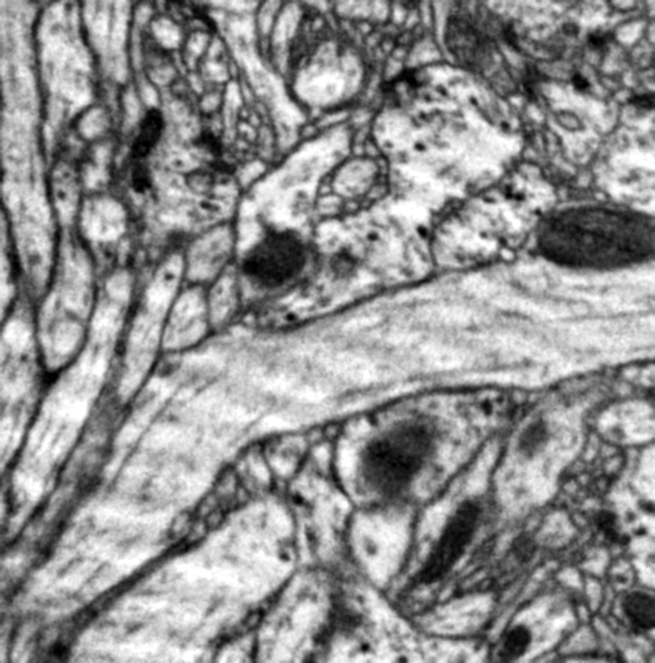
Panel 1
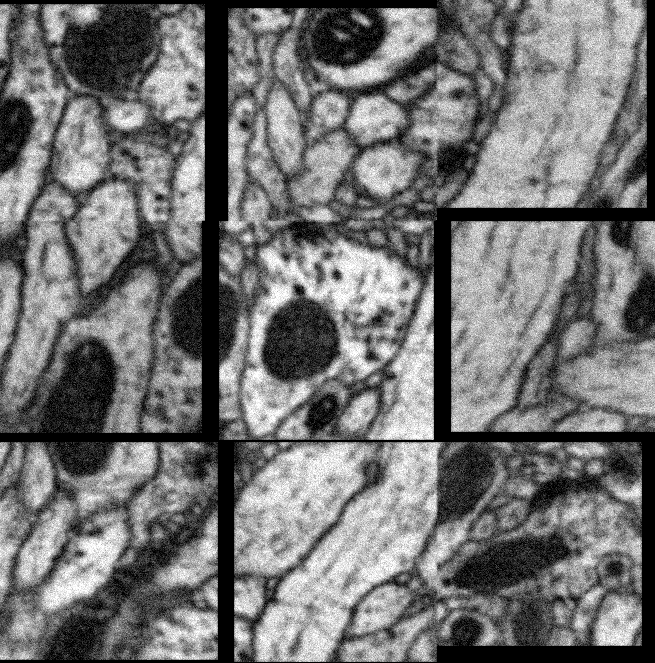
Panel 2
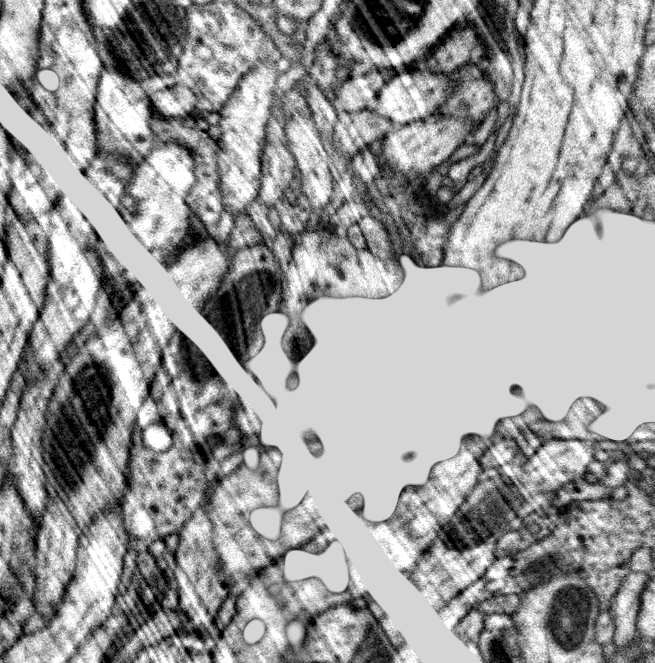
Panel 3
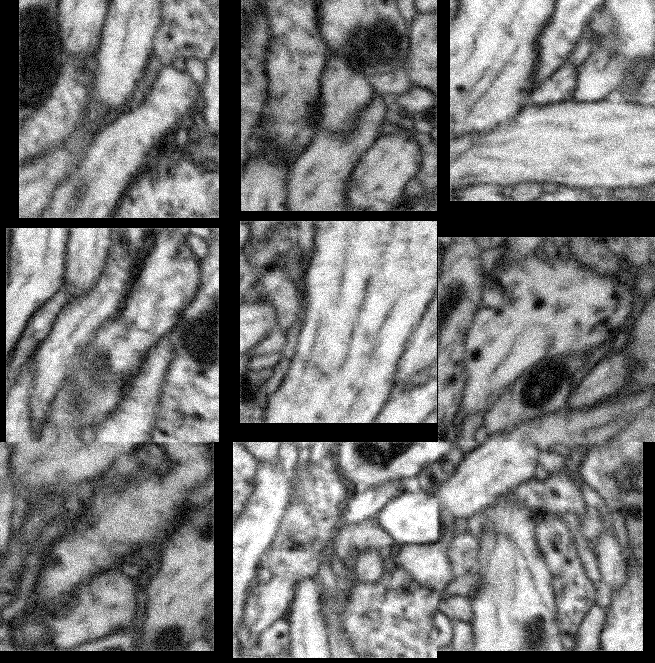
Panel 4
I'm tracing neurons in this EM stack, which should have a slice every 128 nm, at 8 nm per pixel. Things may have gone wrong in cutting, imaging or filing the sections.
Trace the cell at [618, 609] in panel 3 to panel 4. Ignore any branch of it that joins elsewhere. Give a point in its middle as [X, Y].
[587, 640]

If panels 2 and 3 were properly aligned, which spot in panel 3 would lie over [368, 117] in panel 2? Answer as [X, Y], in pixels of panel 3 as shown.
[391, 107]

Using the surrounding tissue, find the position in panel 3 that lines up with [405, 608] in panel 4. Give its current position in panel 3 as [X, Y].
[400, 186]

